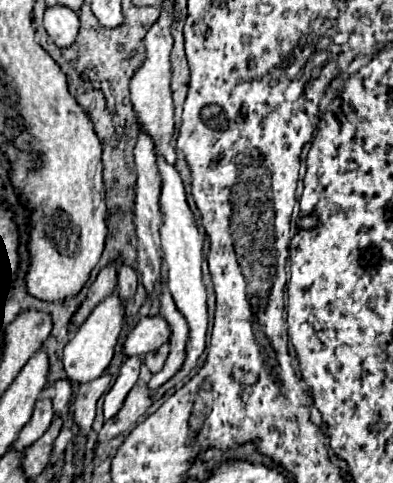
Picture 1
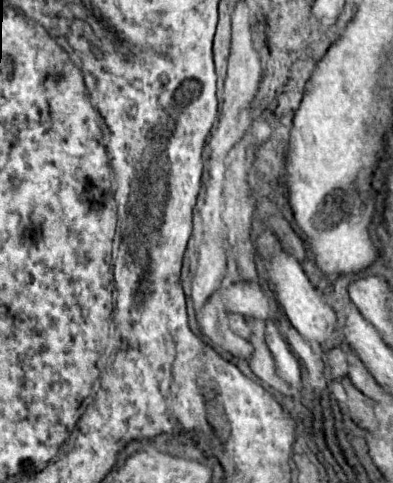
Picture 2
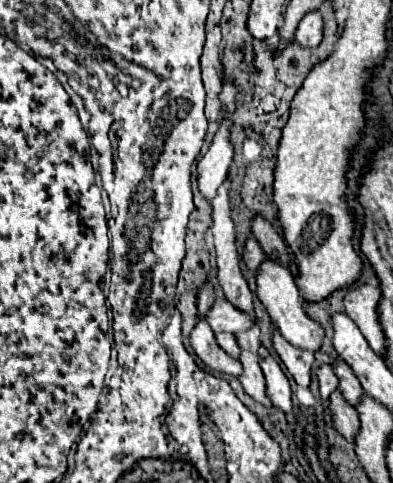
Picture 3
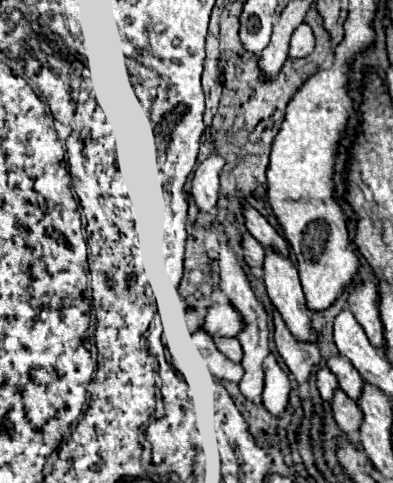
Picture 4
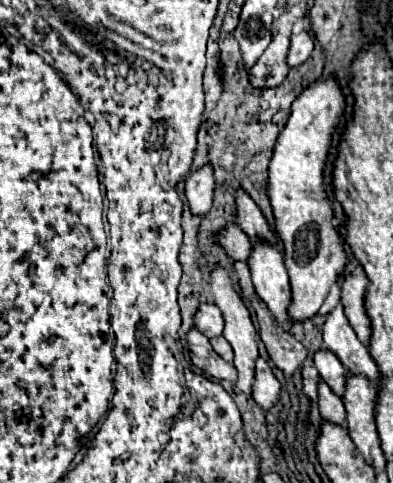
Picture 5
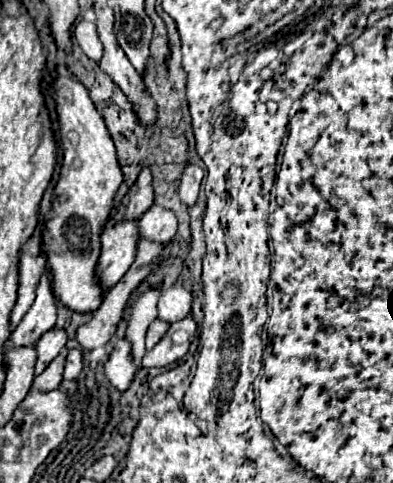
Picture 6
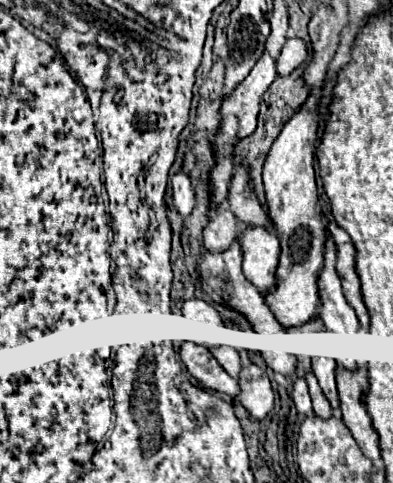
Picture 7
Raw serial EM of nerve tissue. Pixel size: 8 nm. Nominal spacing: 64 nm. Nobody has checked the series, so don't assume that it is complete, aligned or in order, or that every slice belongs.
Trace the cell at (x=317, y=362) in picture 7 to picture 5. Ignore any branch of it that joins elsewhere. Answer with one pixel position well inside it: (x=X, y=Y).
(x=331, y=371)

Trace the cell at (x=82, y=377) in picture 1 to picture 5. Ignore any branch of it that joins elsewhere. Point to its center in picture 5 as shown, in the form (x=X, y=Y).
(x=269, y=277)

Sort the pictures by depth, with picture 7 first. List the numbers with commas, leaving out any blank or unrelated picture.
7, 6, 5, 4, 3, 2, 1

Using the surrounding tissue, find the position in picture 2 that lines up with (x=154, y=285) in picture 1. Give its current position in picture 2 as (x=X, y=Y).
(x=243, y=253)

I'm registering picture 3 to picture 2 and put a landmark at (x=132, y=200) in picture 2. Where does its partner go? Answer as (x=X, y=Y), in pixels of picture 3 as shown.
(x=122, y=222)

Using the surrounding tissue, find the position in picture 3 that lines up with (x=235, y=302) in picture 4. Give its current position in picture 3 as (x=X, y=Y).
(x=225, y=301)

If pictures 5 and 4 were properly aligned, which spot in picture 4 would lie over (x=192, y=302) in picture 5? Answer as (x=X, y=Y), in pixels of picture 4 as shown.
(x=195, y=305)

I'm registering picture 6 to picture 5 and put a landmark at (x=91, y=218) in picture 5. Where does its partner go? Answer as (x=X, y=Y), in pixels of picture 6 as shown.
(x=286, y=207)

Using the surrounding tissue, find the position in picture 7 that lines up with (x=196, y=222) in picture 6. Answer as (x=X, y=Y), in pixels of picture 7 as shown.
(x=182, y=229)

